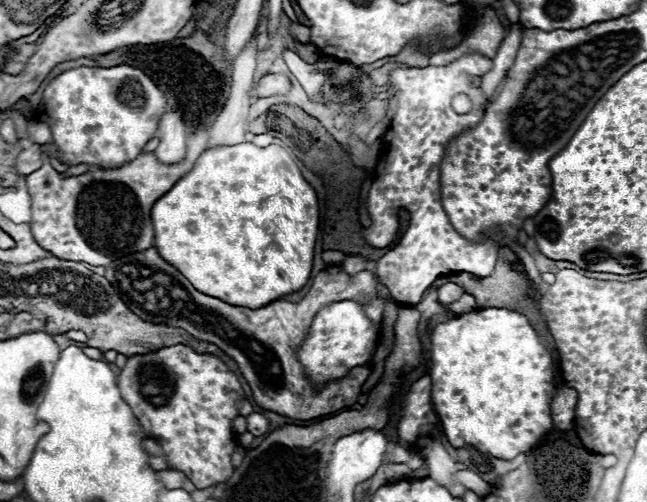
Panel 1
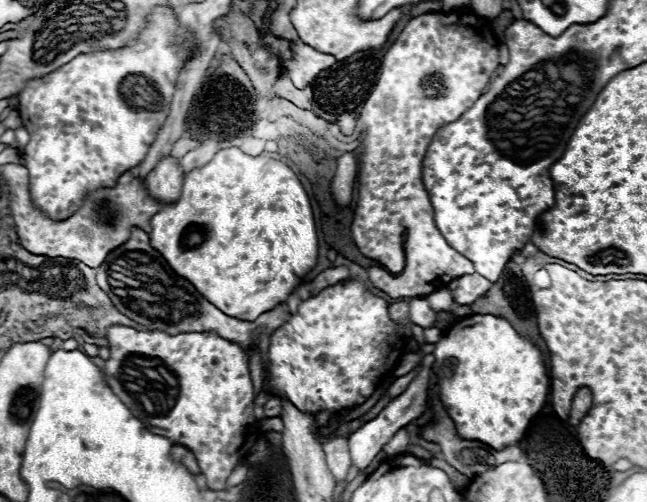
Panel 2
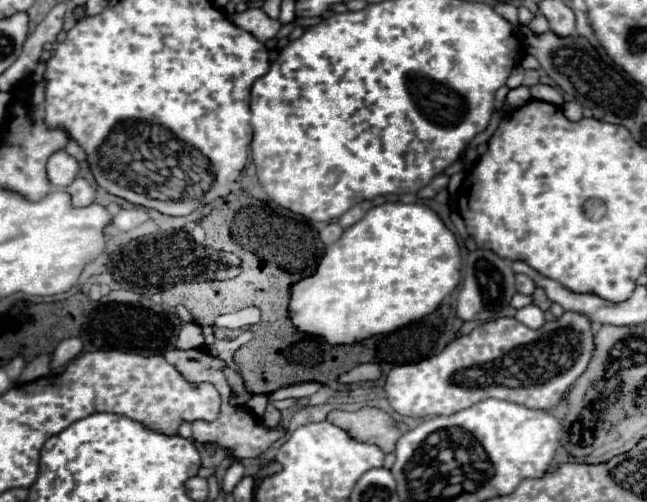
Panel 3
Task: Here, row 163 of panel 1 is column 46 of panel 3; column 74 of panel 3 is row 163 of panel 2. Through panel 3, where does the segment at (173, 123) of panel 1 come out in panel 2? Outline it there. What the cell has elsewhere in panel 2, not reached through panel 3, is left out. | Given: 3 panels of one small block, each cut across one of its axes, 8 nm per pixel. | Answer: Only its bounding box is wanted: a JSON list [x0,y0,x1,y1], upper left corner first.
[146,156,184,204]

